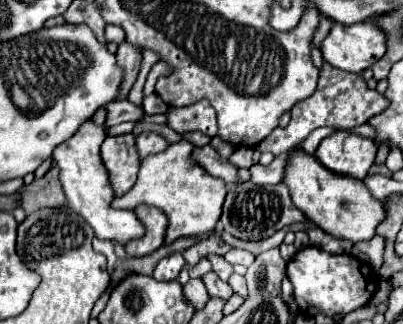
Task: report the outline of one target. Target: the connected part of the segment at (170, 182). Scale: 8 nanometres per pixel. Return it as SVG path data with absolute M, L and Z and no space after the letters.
M186 140L178 144L170 144L164 152L156 156L148 156L140 162L140 172L136 184L124 196L112 202L114 208L134 210L140 204L160 208L168 218L168 228L164 236L164 244L172 244L178 238L188 236L206 236L216 228L216 222L222 214L226 184L222 178L210 176L204 168L190 160L194 146Z

